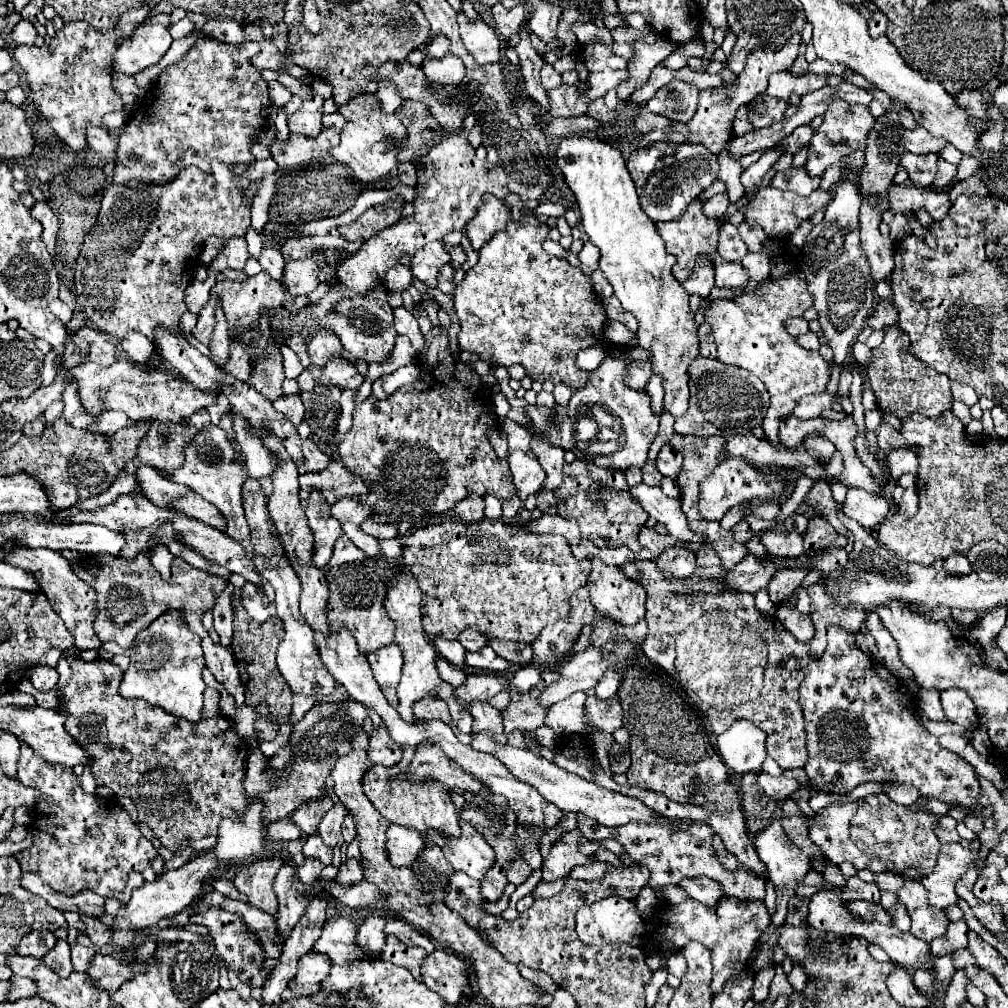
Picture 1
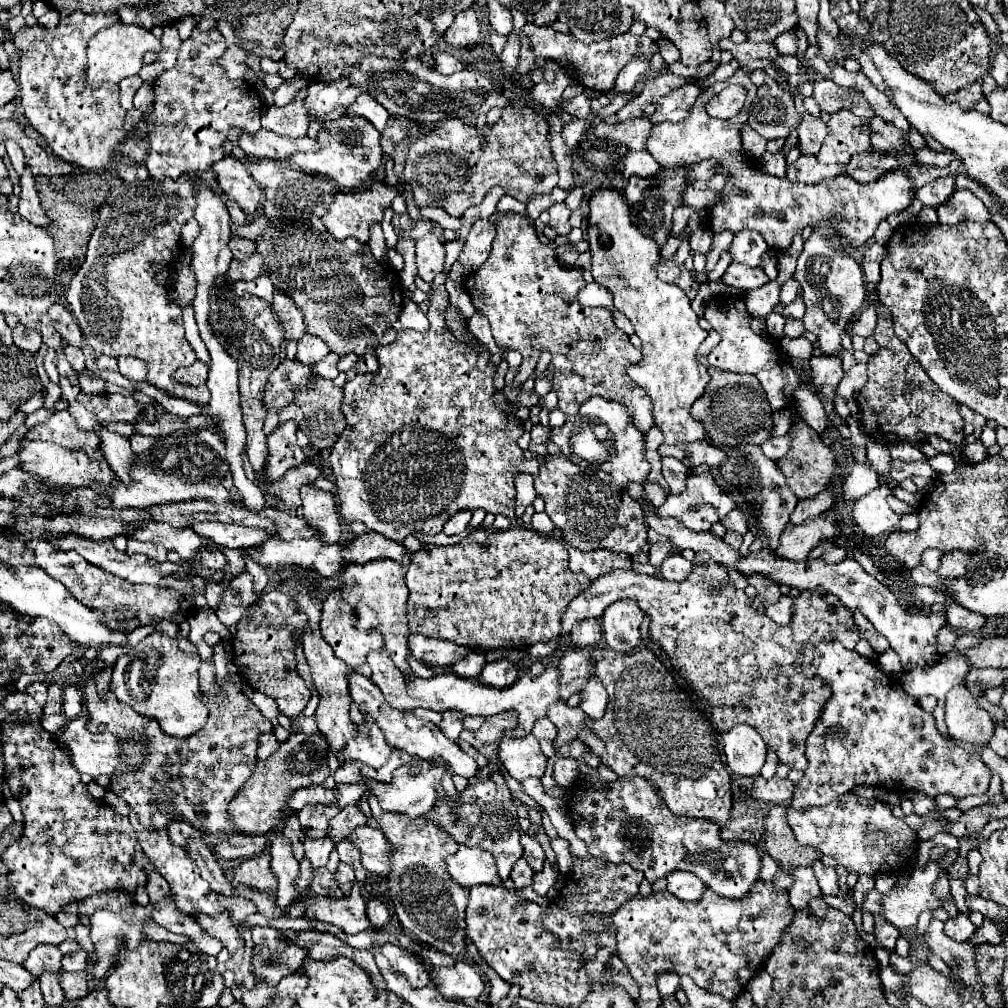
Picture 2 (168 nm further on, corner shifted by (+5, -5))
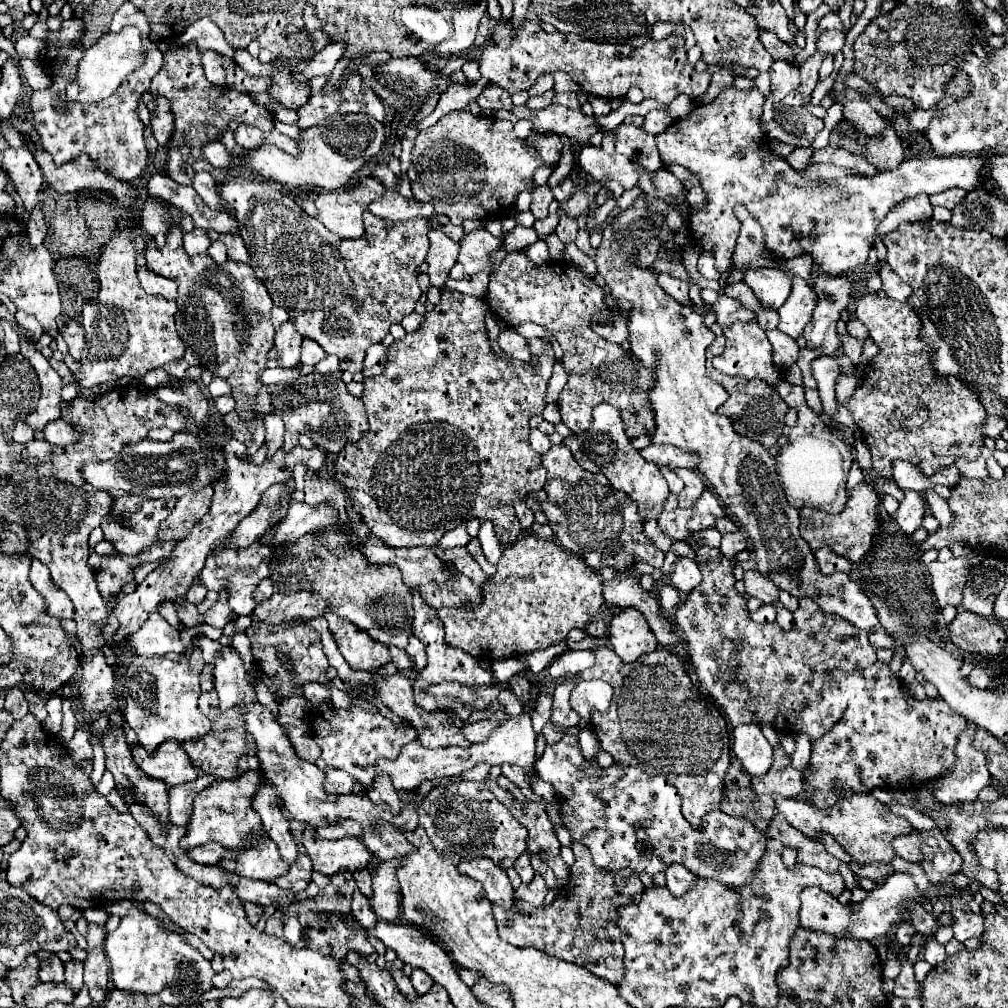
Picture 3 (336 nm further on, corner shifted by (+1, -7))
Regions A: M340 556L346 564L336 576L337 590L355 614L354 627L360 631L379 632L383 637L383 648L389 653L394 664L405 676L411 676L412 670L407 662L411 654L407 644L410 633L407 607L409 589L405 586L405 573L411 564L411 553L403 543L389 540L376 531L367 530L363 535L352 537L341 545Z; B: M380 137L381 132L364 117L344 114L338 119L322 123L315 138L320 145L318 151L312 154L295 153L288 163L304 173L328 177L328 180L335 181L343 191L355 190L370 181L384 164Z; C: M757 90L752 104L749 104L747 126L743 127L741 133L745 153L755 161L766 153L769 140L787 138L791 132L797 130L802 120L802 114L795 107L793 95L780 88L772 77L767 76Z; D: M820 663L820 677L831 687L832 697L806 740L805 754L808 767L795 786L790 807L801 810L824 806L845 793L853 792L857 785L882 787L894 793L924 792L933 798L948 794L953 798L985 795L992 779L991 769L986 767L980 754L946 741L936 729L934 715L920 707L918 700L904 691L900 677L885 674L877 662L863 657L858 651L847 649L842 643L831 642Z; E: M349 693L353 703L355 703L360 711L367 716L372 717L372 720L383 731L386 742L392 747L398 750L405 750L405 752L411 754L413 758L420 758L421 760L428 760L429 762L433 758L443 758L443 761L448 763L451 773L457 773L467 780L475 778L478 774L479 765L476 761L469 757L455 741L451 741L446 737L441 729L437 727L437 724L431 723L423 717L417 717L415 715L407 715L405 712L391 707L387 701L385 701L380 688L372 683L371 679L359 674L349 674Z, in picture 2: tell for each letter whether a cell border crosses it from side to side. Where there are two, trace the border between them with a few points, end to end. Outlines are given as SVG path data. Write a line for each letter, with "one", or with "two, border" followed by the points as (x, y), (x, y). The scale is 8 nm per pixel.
A: two, border (346, 563), (348, 561), (363, 563), (379, 558), (391, 558), (406, 568)
B: one
C: two, border (747, 126), (758, 133), (768, 140)
D: one
E: one

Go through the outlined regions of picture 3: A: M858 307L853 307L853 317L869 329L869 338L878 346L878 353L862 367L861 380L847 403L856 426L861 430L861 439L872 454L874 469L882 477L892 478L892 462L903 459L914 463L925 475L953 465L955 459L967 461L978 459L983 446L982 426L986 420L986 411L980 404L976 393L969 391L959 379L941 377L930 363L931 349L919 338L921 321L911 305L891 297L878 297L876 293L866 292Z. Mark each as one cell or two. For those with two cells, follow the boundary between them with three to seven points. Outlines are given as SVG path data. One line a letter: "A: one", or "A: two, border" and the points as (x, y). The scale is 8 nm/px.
A: one

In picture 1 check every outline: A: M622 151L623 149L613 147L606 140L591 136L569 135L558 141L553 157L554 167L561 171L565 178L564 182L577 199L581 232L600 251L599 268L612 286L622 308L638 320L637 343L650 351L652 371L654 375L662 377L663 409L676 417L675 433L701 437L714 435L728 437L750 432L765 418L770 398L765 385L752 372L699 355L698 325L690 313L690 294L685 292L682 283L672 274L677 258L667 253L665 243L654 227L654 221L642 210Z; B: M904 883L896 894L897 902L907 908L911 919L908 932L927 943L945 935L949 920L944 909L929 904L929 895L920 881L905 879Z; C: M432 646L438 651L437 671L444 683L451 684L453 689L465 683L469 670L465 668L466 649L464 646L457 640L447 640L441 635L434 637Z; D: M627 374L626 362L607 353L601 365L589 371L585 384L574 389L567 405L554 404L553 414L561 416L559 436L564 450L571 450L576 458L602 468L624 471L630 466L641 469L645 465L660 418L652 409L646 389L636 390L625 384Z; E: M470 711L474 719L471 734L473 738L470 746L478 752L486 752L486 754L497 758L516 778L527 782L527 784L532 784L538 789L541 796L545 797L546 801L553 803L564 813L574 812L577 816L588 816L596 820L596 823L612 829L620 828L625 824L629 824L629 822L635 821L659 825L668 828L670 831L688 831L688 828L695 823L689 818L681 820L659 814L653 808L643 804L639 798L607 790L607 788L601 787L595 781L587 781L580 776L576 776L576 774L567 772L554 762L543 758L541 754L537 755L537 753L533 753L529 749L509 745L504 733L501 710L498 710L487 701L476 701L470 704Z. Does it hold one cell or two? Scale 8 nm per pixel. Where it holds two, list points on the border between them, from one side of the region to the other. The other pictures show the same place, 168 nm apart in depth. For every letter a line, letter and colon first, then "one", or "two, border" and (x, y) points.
A: two, border (698, 354), (687, 367), (687, 407), (676, 417)
B: one
C: two, border (439, 656), (452, 663), (464, 668)
D: one
E: two, border (472, 731), (487, 729), (497, 741), (506, 743)

